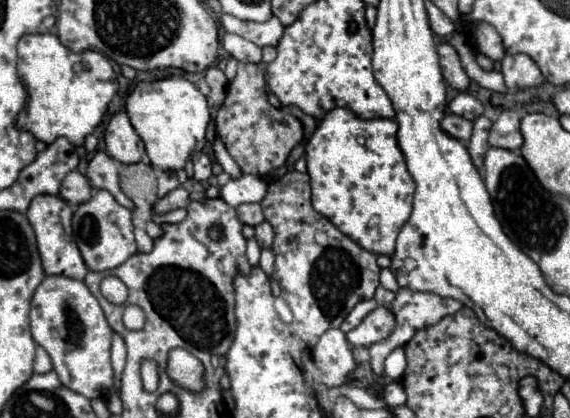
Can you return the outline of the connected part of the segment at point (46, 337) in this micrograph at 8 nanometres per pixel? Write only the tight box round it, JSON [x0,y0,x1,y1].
[31,276,113,400]

